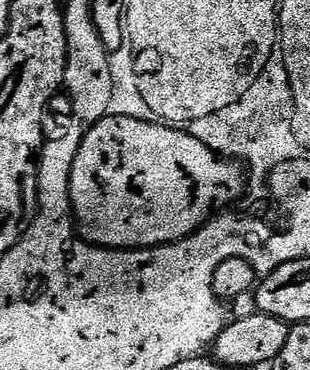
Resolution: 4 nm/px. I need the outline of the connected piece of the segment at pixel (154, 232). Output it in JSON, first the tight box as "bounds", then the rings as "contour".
{"bounds":[70,119,245,250],"contour":[[[125,119],[105,121],[97,129],[92,130],[88,135],[87,141],[78,145],[77,157],[74,158],[74,163],[71,166],[70,195],[72,214],[75,216],[76,230],[79,237],[92,246],[110,250],[150,249],[167,243],[177,243],[190,235],[194,235],[200,227],[203,227],[216,214],[216,211],[223,203],[227,203],[228,199],[234,199],[236,193],[245,191],[242,187],[242,182],[239,180],[239,171],[236,171],[235,167],[227,167],[227,164],[214,160],[214,156],[199,147],[199,143],[195,143],[195,139],[183,139],[183,143],[191,145],[187,149],[179,147],[181,141],[182,139],[177,139],[175,153],[155,153],[155,149],[141,149],[141,137],[125,135]]]}

